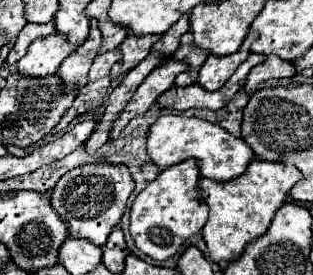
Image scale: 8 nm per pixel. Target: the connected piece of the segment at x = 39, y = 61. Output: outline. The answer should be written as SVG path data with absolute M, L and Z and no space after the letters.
M54 33L46 39L38 39L28 47L28 53L16 63L16 71L24 77L48 77L54 75L58 65L74 51L74 45L66 37Z

